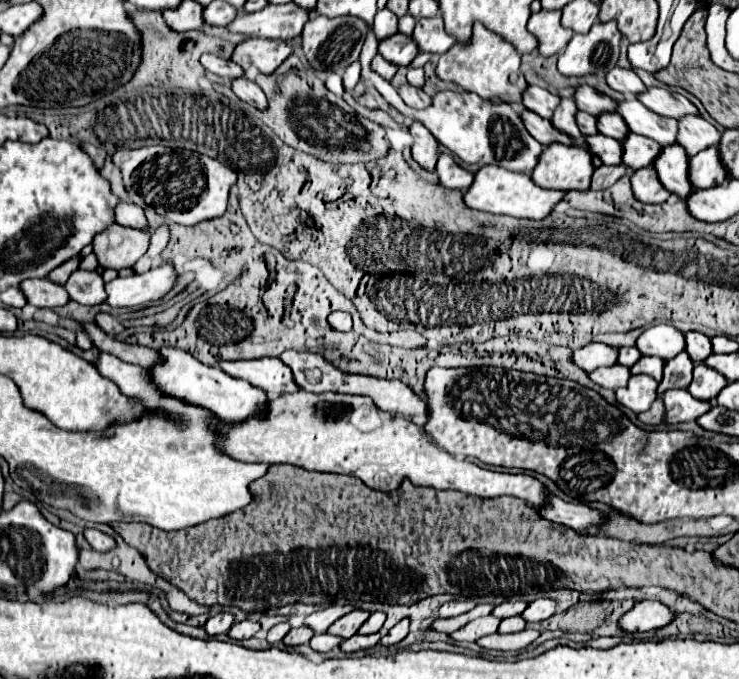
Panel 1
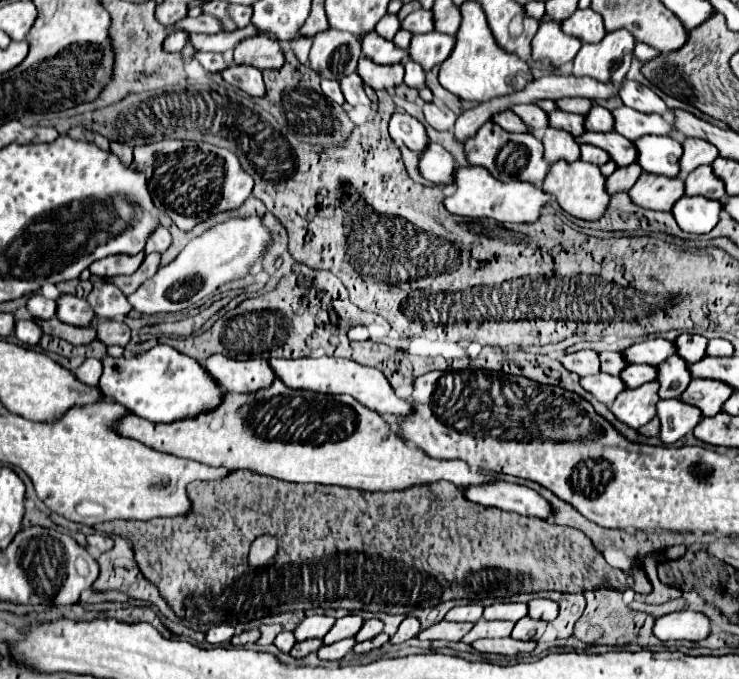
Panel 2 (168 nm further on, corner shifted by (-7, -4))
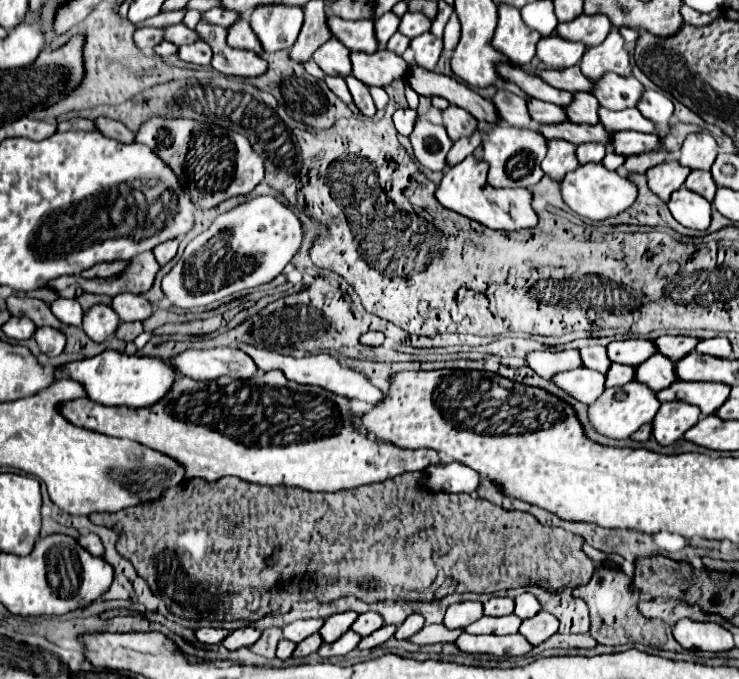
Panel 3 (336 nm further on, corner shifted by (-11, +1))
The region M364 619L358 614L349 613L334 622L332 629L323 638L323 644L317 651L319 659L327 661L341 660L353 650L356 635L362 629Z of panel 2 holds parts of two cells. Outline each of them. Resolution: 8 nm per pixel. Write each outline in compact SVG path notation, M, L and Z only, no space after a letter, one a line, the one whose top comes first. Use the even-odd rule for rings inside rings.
M351 613L339 618L334 622L332 629L324 636L323 644L330 645L331 643L342 641L342 639L356 638L356 635L362 629L364 621L358 614Z
M349 638L331 643L330 645L322 644L317 651L317 656L319 659L325 659L327 661L341 660L348 652L353 650L356 642L355 638Z

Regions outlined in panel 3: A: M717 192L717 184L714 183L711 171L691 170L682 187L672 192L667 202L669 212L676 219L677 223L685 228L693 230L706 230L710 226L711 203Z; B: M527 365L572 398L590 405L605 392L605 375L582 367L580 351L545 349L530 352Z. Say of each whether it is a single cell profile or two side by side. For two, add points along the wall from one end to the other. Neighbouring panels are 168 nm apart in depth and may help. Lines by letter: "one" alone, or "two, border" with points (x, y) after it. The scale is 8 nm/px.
A: two, border (683, 186), (699, 193), (710, 203)
B: two, border (581, 367), (558, 371), (549, 379)

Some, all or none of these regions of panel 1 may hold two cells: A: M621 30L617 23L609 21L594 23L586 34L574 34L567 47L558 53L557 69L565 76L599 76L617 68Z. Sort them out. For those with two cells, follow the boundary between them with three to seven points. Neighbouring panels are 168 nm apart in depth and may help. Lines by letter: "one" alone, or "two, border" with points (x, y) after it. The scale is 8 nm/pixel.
A: one

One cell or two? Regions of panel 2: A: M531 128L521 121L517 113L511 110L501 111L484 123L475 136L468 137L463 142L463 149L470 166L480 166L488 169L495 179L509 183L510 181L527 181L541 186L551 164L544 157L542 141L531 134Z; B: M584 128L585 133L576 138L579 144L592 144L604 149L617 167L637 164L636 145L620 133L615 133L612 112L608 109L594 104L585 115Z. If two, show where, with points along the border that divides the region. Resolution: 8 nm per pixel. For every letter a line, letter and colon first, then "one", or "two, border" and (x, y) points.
A: two, border (490, 120), (493, 120), (508, 131), (530, 134)
B: two, border (586, 131), (600, 132), (614, 132)

